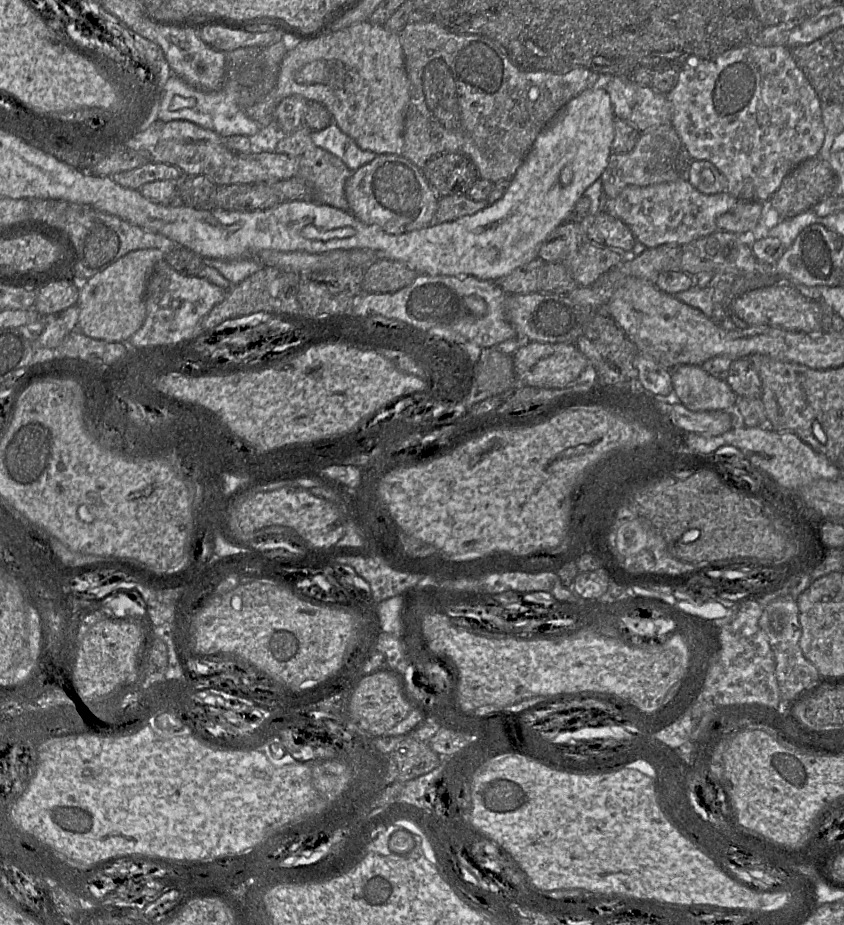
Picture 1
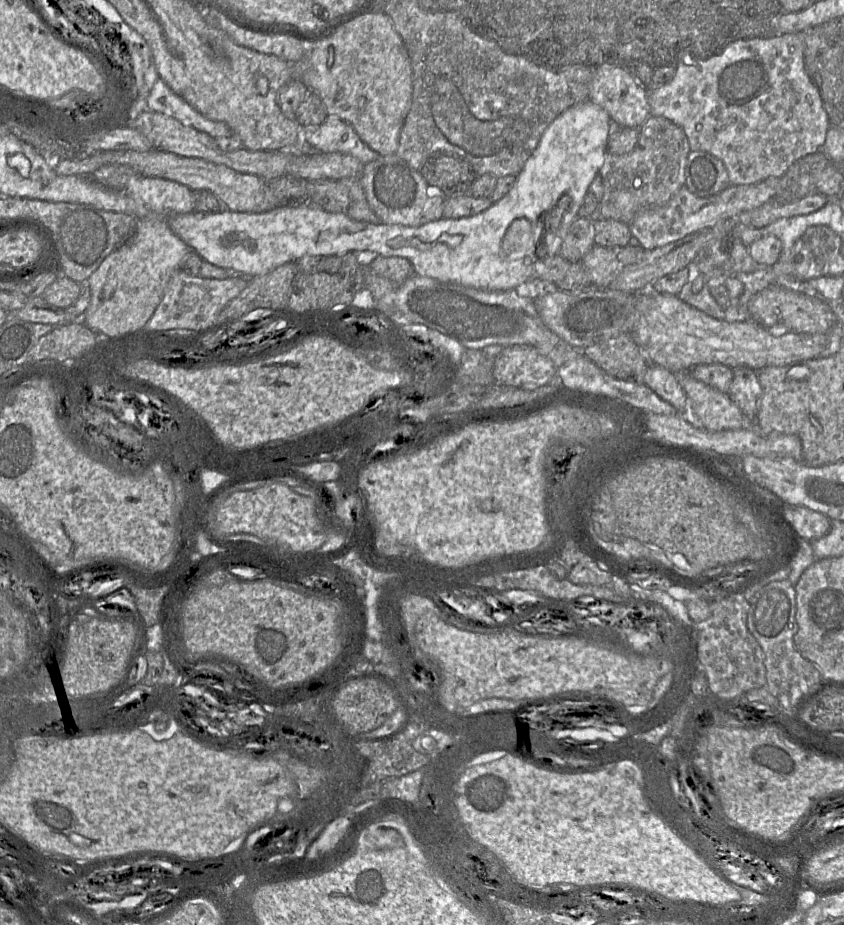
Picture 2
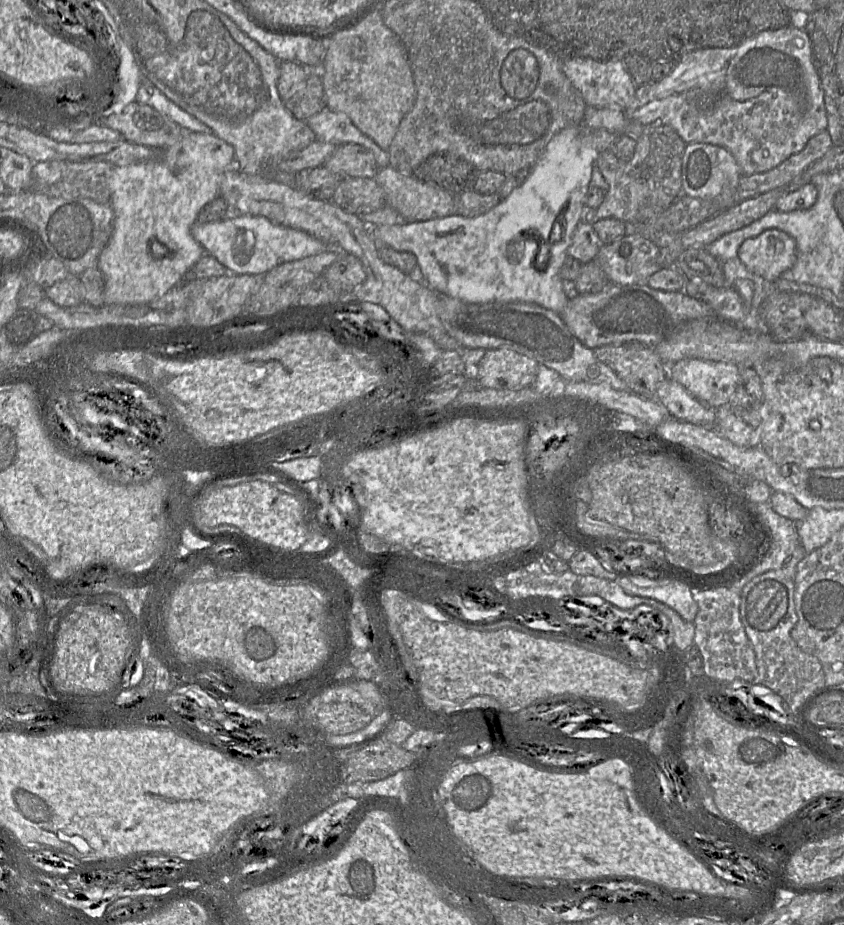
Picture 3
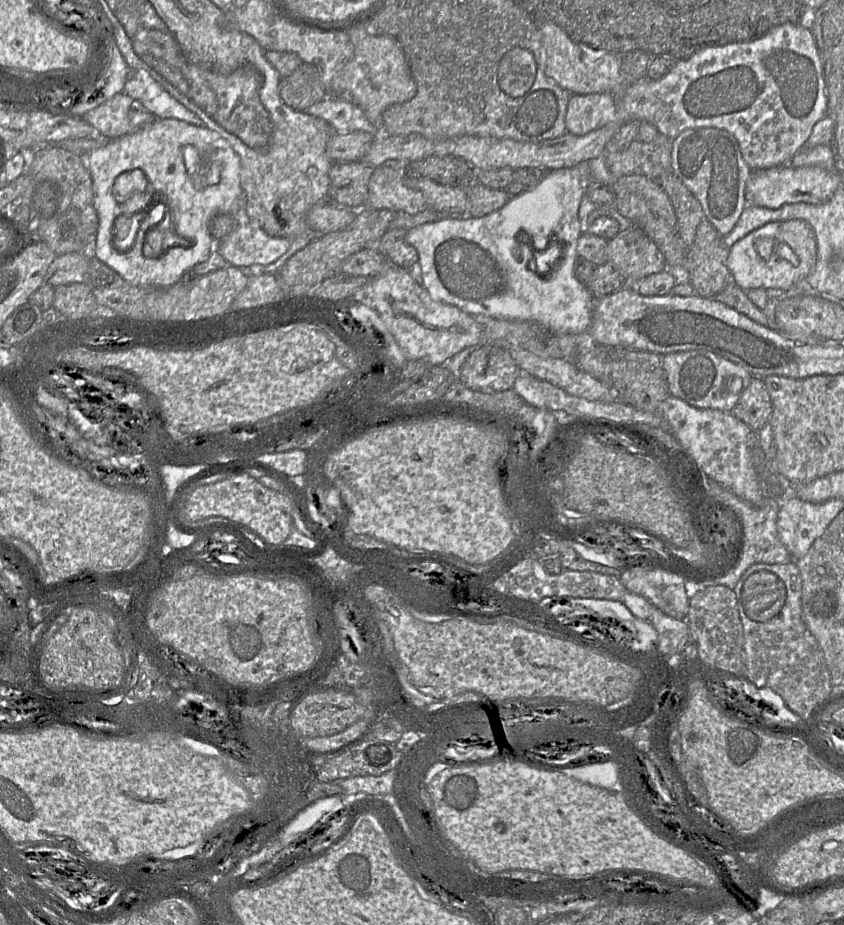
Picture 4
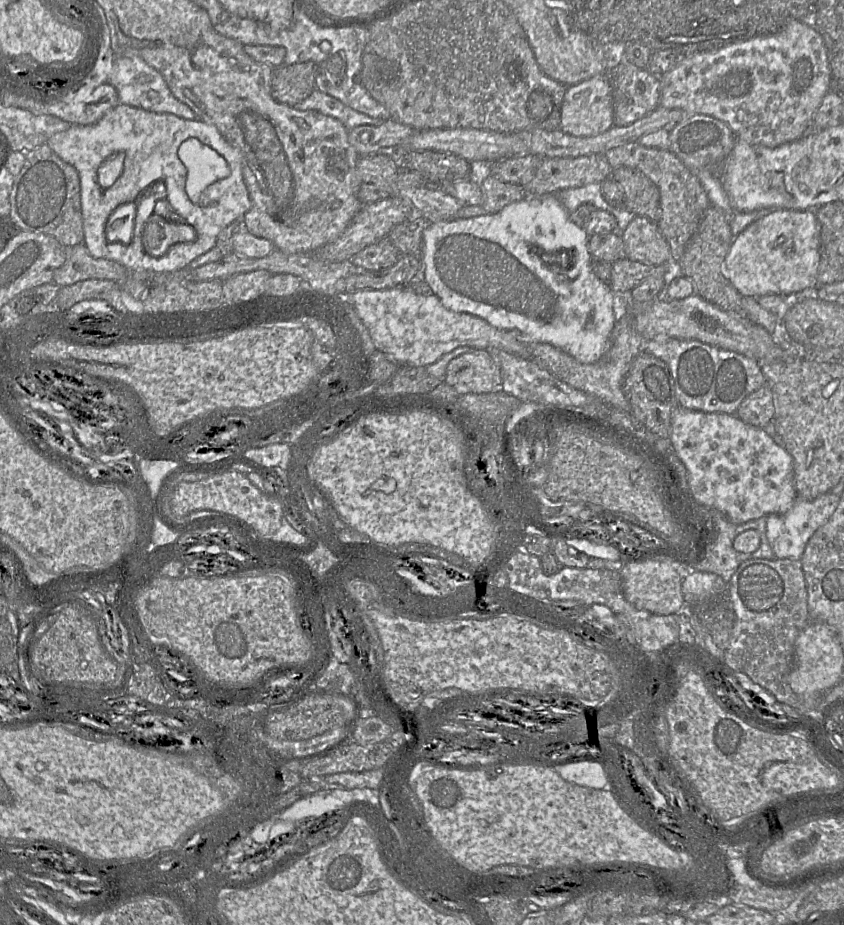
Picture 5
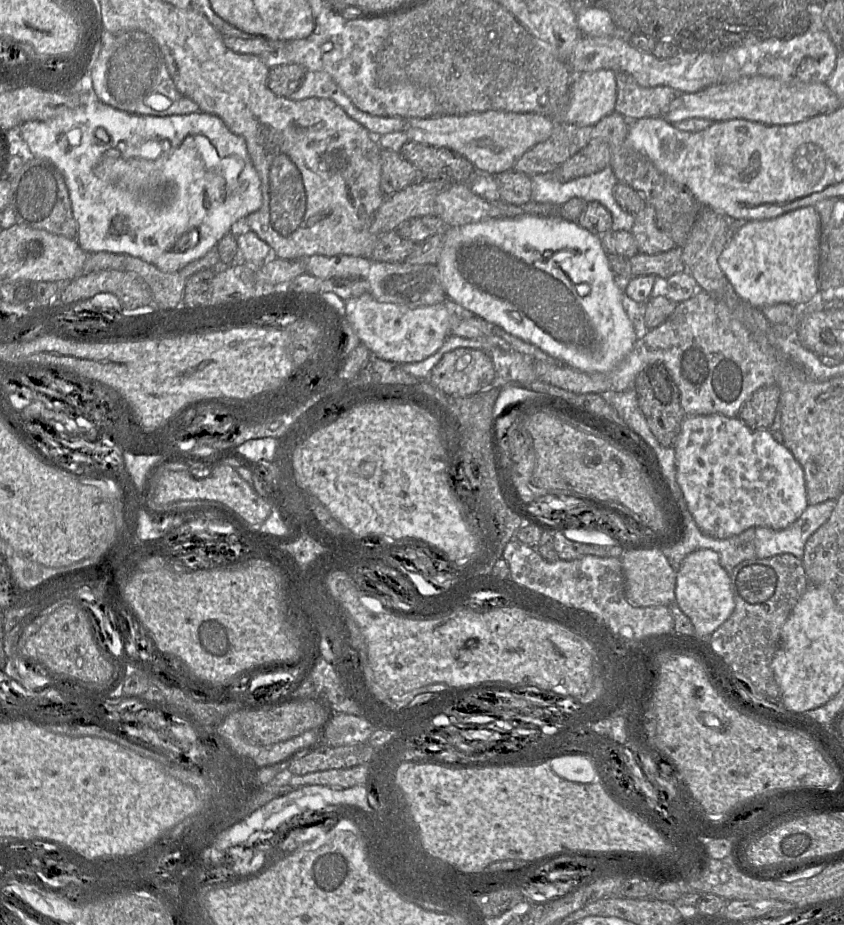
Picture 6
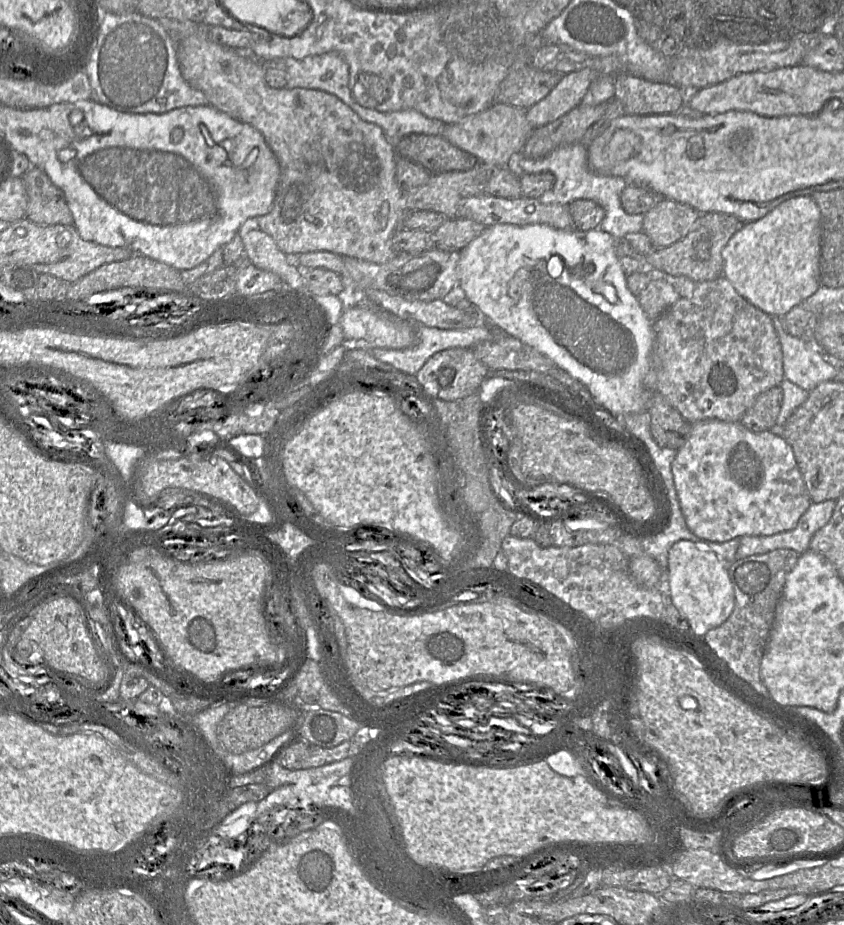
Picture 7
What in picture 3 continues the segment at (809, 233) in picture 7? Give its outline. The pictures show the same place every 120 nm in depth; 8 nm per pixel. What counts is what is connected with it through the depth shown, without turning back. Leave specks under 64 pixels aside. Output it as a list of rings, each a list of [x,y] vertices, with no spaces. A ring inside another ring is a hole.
[[[769,229],[746,239],[737,258],[754,274],[774,282],[796,262],[796,242],[787,233]]]

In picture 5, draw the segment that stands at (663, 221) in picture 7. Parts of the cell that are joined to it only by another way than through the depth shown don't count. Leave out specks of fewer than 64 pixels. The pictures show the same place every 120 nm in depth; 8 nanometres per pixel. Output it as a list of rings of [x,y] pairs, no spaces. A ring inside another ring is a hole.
[[[635,216],[620,233],[624,245],[624,257],[647,265],[668,265],[670,247],[657,224],[646,217]]]

